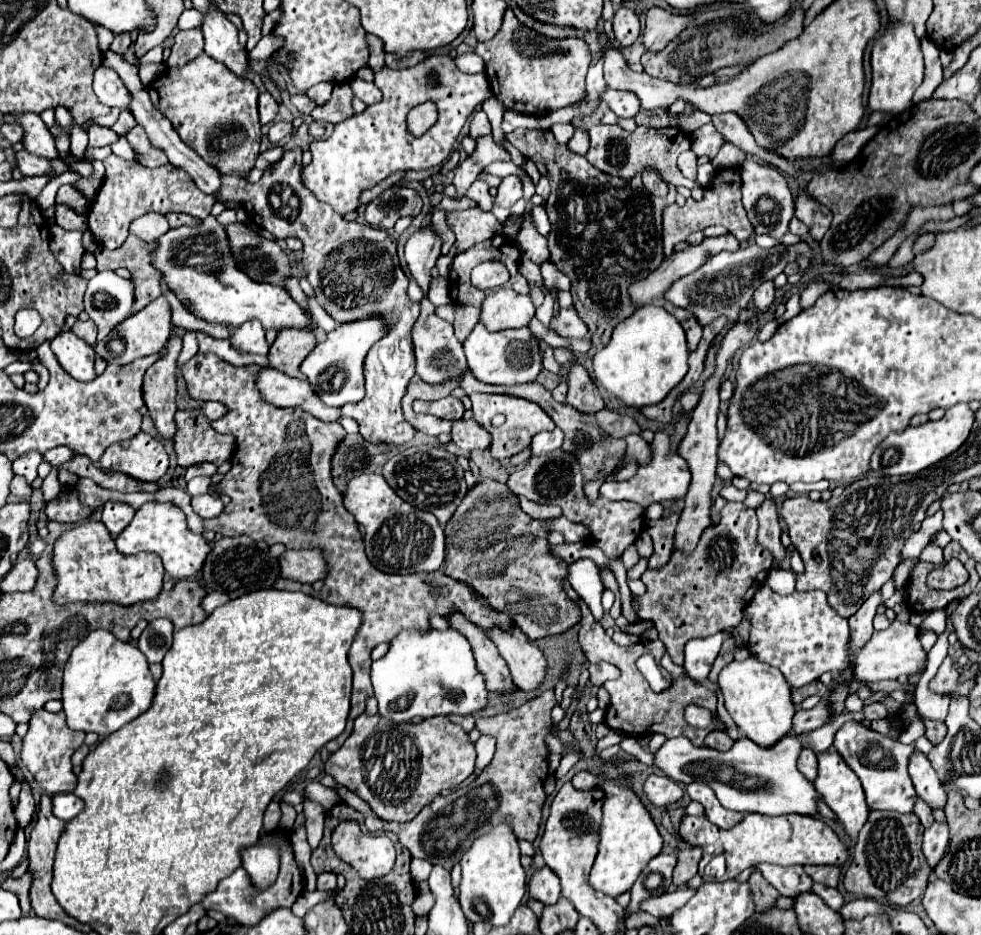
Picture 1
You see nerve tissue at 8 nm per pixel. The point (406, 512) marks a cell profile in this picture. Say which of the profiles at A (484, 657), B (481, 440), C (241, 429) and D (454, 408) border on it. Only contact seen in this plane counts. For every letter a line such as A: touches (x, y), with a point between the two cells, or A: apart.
A: apart
B: apart
C: touches (396, 573)
D: apart

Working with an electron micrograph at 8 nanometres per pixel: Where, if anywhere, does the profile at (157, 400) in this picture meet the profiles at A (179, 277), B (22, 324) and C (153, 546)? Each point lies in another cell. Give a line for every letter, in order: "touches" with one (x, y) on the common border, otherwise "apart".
A: apart
B: apart
C: apart

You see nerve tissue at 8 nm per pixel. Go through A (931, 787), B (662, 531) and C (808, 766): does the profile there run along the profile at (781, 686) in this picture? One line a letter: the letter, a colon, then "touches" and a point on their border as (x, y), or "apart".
A: apart
B: apart
C: apart

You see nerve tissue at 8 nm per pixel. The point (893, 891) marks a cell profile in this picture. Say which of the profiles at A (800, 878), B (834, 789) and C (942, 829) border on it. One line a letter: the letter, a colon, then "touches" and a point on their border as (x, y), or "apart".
A: apart
B: touches (863, 824)
C: touches (922, 853)

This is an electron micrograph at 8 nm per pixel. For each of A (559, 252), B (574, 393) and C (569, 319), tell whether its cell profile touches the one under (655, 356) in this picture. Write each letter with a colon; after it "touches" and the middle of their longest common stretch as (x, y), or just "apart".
A: touches (616, 326)
B: touches (596, 383)
C: apart

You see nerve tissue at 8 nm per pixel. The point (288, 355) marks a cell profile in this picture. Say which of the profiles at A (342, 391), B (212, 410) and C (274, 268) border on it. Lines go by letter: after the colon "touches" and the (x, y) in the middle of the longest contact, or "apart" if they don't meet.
A: touches (304, 359)
B: apart
C: apart

